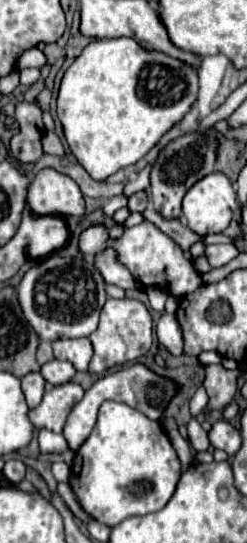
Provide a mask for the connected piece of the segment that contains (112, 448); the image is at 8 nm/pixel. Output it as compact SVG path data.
M103 402L91 436L75 452L71 488L83 510L101 524L117 526L129 516L161 510L173 496L181 476L181 460L157 420L121 404Z

